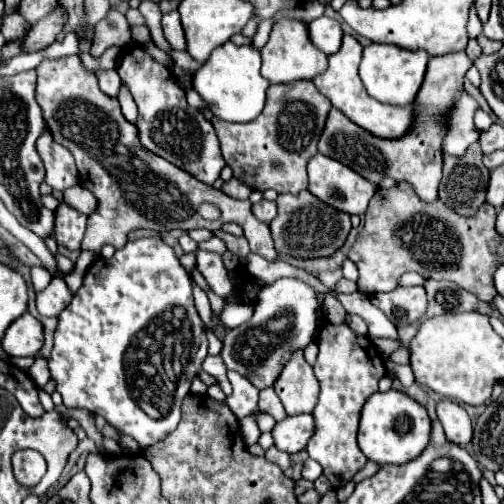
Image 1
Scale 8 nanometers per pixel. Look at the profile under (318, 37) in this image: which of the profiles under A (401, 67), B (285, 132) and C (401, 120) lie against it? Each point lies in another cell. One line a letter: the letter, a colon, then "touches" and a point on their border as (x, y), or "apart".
A: apart
B: apart
C: touches (340, 47)

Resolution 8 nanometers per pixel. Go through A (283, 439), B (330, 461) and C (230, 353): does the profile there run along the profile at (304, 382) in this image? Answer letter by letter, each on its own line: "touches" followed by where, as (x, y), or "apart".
A: touches (299, 414)
B: touches (319, 387)
C: touches (285, 364)

